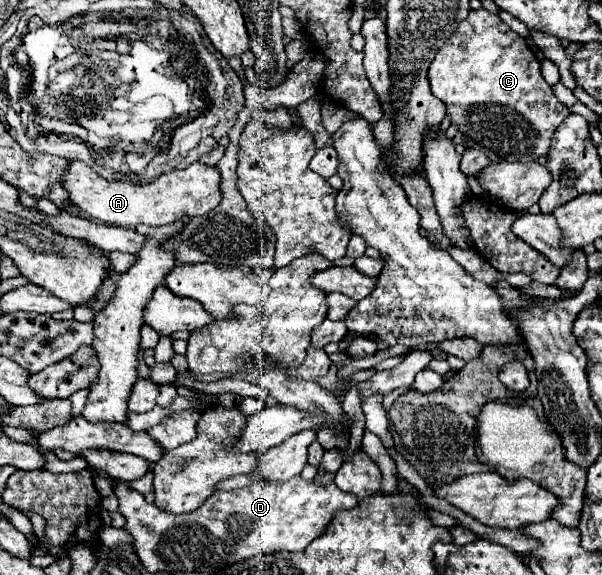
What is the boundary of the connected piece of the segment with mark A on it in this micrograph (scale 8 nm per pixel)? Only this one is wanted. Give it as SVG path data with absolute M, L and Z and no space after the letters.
M70 162L68 174L64 176L64 186L68 188L70 200L76 204L76 208L98 222L134 228L136 224L148 224L148 226L166 226L172 224L184 216L194 218L208 214L214 210L222 200L220 190L220 170L218 166L206 166L194 162L192 166L184 170L174 170L168 174L162 174L156 178L156 182L148 184L134 184L134 182L110 182L96 172L90 170L84 162Z

